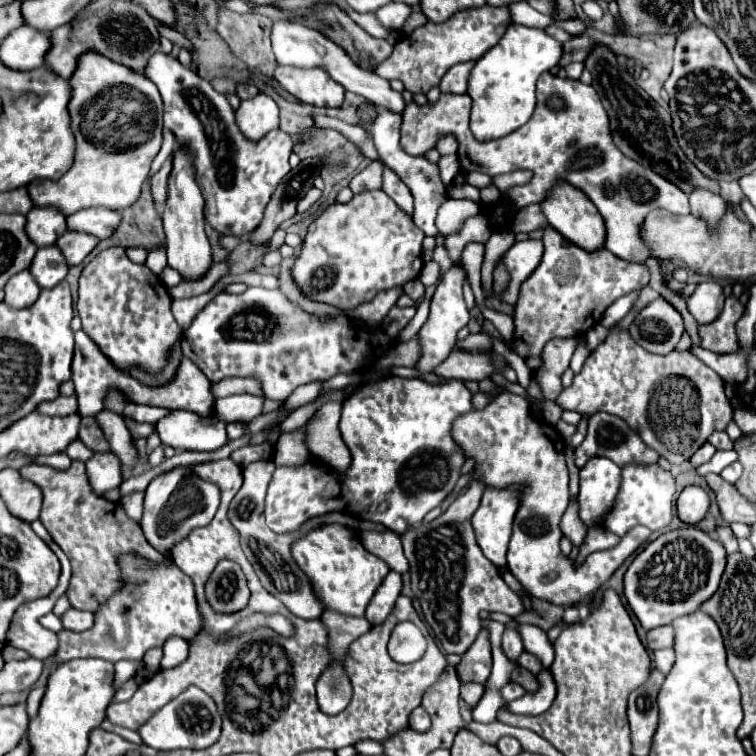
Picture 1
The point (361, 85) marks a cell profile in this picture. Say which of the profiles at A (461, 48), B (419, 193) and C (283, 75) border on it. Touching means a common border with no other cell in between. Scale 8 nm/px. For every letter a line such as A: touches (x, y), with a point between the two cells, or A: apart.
A: touches (380, 75)
B: touches (386, 107)
C: touches (314, 67)

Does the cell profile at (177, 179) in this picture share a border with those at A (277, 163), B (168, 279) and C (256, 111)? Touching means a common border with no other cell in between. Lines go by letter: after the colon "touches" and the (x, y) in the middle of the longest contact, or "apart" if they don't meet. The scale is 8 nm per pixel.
A: touches (195, 179)
B: touches (176, 270)
C: apart

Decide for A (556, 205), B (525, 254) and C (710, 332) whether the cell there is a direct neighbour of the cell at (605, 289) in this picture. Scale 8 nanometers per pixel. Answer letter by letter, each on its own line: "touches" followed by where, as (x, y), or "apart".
A: touches (574, 243)
B: touches (533, 272)
C: apart

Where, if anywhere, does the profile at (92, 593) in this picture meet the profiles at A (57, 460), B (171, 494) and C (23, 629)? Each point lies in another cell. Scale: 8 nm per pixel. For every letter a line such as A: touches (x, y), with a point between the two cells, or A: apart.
A: touches (54, 467)
B: touches (150, 543)
C: touches (61, 549)

